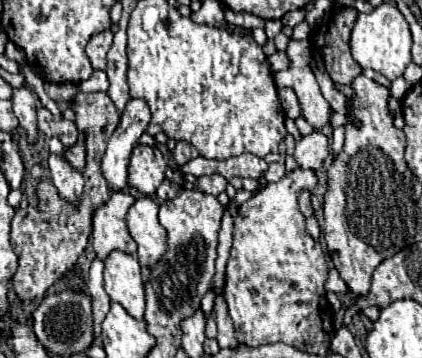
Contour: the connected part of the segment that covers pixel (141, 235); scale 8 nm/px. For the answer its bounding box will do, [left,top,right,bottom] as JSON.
[127,198,167,268]

